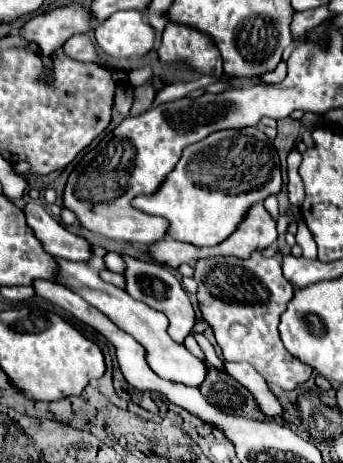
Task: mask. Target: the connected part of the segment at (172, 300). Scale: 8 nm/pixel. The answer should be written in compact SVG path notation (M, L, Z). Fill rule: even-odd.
M123 256L123 262L125 262L125 272L123 272L123 278L125 278L125 290L145 302L147 306L155 308L155 310L161 310L165 312L167 320L169 320L169 336L175 340L175 342L183 342L187 334L191 334L193 326L195 326L195 312L193 312L193 306L179 282L179 278L169 272L169 268L165 264L159 264L159 262L153 262L153 260L139 260L139 258L131 258L131 256Z

